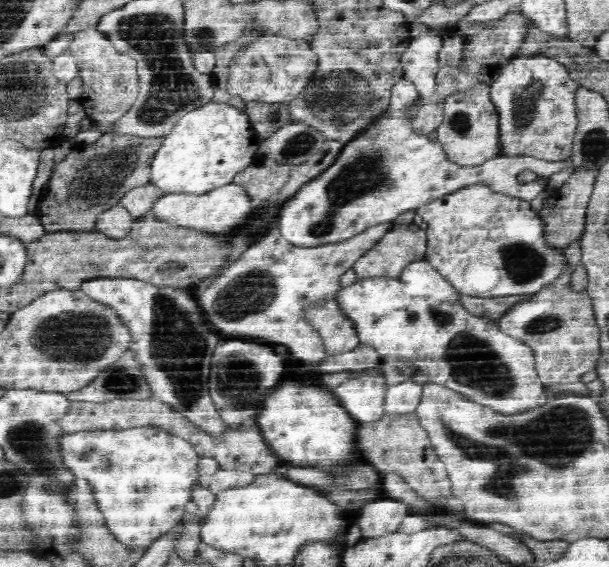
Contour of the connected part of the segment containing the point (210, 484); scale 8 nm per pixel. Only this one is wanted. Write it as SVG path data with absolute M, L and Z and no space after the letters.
M213 457L201 458L198 486L214 494L220 494L222 490L228 490L234 486L244 486L246 482L250 482L250 478L255 478L254 474L223 468Z

